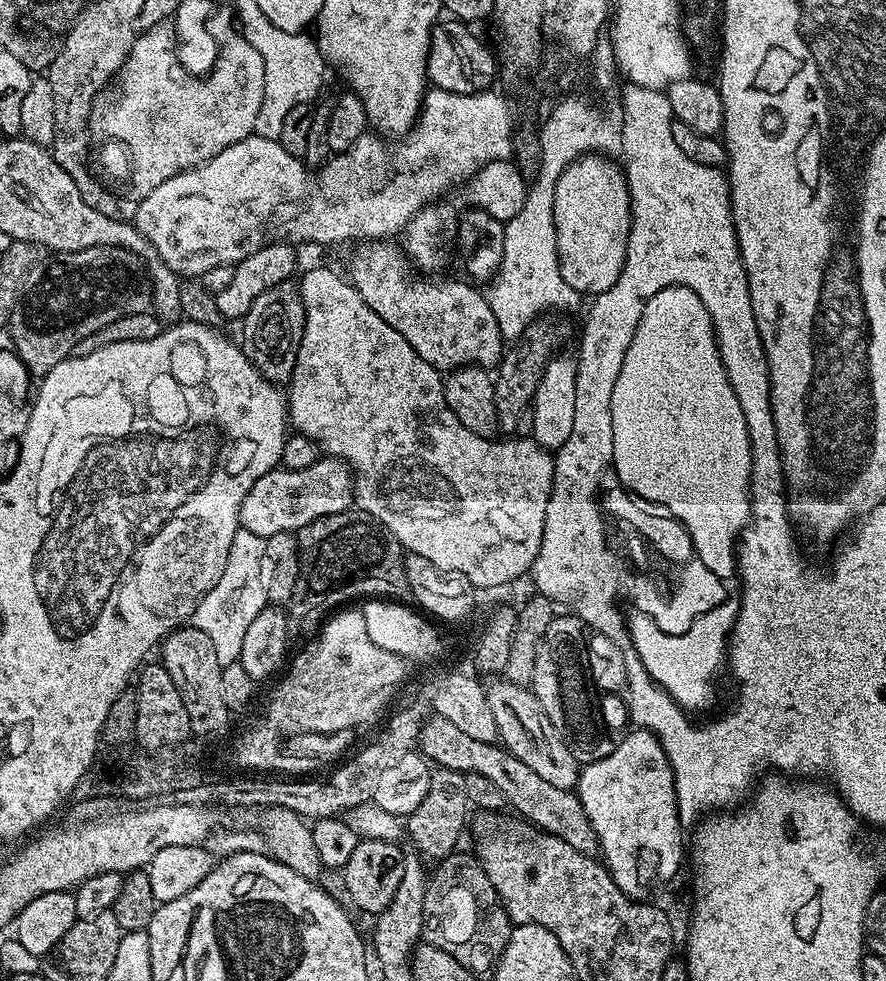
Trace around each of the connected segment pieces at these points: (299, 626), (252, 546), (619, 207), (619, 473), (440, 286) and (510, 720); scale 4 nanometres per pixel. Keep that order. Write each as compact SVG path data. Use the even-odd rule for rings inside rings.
M349 510L330 514L310 522L305 528L295 533L300 551L300 573L292 591L292 599L286 605L289 637L311 637L320 631L326 617L335 613L341 606L347 605L347 600L364 602L369 598L377 600L403 601L409 595L404 569L405 551L401 548L398 538L390 534L383 524L373 520L364 512Z
M240 527L234 534L234 542L230 542L230 554L222 578L218 578L214 590L198 602L192 615L191 627L202 630L202 634L207 634L210 642L214 642L214 654L218 654L221 666L239 661L250 622L258 618L263 608L269 607L268 591L262 578L262 550L266 550L265 537L250 534L250 530Z
M585 154L575 160L561 174L554 190L554 230L558 246L558 270L562 270L562 278L566 278L566 286L584 298L601 296L622 274L622 266L628 249L628 235L632 229L632 203L628 179L624 177L624 169L615 159L604 154Z
M671 284L658 294L654 294L644 302L642 318L638 318L638 326L630 338L630 346L626 350L626 358L622 358L622 370L618 370L618 378L614 382L614 390L610 398L610 418L612 419L612 462L611 467L616 468L616 476L619 487L627 489L634 495L649 500L663 507L666 511L680 516L687 525L686 530L694 540L696 548L700 548L701 556L709 568L716 573L718 578L725 579L728 572L724 572L724 560L733 560L738 554L740 535L744 529L740 526L740 520L732 520L732 516L724 516L724 512L746 512L752 514L752 496L748 488L753 487L752 482L752 447L750 446L750 434L746 426L746 414L742 414L742 402L736 393L736 385L733 377L726 374L726 366L720 357L720 351L716 345L716 331L710 318L710 310L702 306L702 298L694 294L681 284Z
M372 242L366 248L356 248L352 252L352 257L348 260L347 279L358 290L358 294L362 298L362 302L366 302L366 306L370 306L370 310L374 310L374 314L378 314L378 318L382 318L382 322L386 322L390 326L394 326L394 330L398 334L402 334L402 338L406 338L406 342L410 342L410 346L414 346L414 350L418 354L418 358L426 358L426 362L430 362L430 366L434 366L436 371L441 374L447 374L453 368L467 368L469 366L479 366L489 370L495 369L501 358L504 357L506 351L506 341L503 334L498 330L498 318L494 318L494 310L490 310L488 297L483 291L480 292L475 283L464 280L432 280L436 278L424 278L428 280L415 280L412 277L413 269L410 267L410 261L403 249L394 248L390 242Z
M506 678L493 680L496 681L488 684L485 689L486 698L494 714L497 737L503 747L555 788L575 789L581 765L554 730L553 723L546 717L546 712L531 689L525 685L510 683Z

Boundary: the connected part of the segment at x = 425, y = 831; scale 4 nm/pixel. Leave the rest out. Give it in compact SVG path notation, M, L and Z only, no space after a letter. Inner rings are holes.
M437 767L430 778L430 790L422 798L418 810L406 817L406 836L412 844L431 862L439 862L457 851L460 835L466 832L469 823L470 805L466 798L466 778L464 773L454 769ZM465 823L465 824L464 824Z

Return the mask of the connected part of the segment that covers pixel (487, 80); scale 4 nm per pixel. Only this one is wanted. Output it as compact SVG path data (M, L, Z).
M448 18L432 30L428 47L428 82L432 88L441 88L454 94L487 92L498 80L498 56L471 32L467 23Z

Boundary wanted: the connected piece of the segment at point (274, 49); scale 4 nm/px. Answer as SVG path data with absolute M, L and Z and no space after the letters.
M262 10L244 12L244 23L238 28L246 42L262 54L264 63L264 97L262 106L258 106L258 118L254 118L254 133L262 138L279 140L286 114L290 114L290 110L299 104L312 104L321 95L319 92L324 84L326 69L324 55L320 53L319 43L307 31L278 30L278 26L274 26Z

